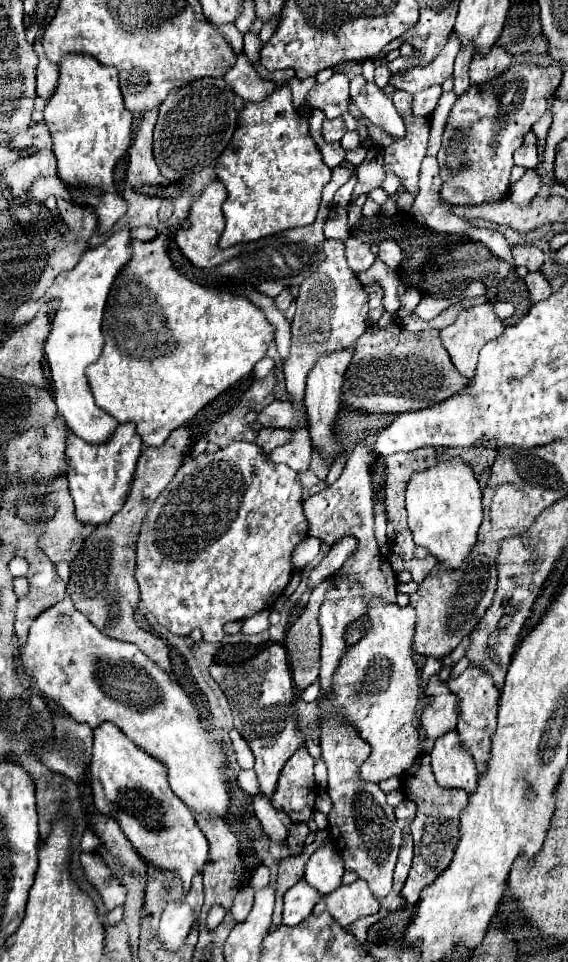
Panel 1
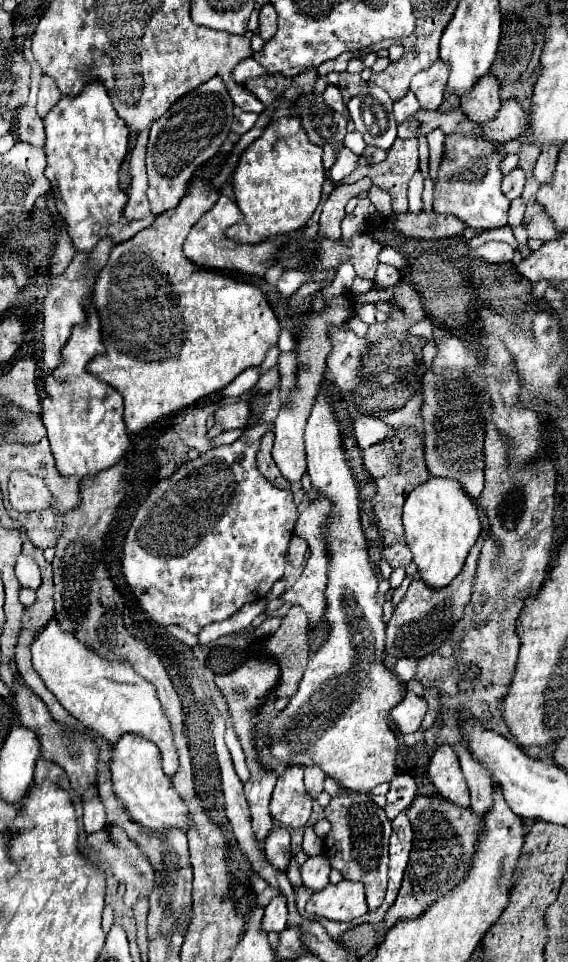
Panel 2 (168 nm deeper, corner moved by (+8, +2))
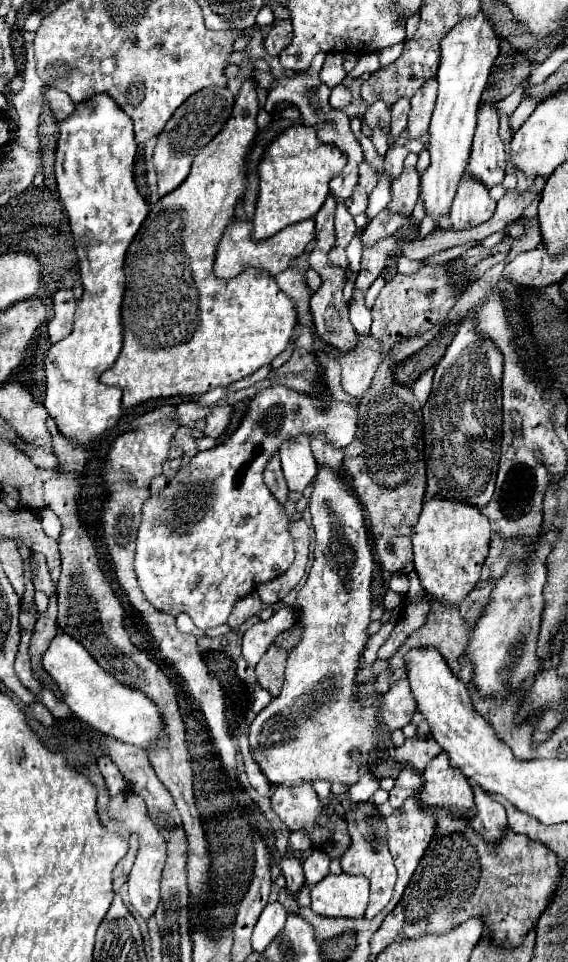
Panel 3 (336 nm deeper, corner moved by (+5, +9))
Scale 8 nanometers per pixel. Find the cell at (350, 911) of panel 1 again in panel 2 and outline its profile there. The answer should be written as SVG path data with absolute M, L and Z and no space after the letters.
M346 879L338 885L330 883L322 891L312 893L306 911L310 915L320 915L332 921L354 921L368 911L364 899L364 885Z

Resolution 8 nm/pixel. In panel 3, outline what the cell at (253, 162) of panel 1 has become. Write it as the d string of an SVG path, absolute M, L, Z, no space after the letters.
M303 124L289 126L263 152L257 166L259 194L253 214L253 238L265 240L275 236L289 224L313 218L329 194L329 178L339 174L345 166L345 156L337 146L323 144L313 128Z

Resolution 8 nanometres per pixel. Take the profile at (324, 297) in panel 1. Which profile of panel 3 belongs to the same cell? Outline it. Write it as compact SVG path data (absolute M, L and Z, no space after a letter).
M299 434L283 440L281 448L281 466L291 492L303 492L309 482L313 482L317 472L317 462L309 448L307 434Z

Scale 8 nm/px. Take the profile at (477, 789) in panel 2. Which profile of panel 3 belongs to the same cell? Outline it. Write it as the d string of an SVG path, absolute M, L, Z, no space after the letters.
M475 782L471 784L475 794L475 816L471 818L471 826L489 842L497 842L499 834L507 828L505 808L497 800L493 800L489 792L483 792Z

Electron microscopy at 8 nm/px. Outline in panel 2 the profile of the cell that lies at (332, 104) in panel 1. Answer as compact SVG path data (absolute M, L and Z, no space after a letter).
M328 85L328 87L326 87L326 91L324 91L324 101L326 101L326 105L330 105L336 113L348 115L348 111L344 109L342 93L340 93L340 89L338 89L336 85Z

